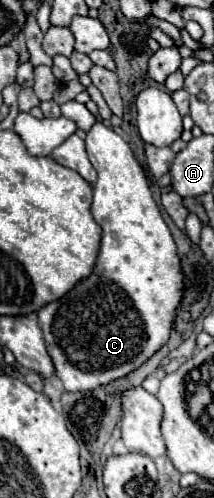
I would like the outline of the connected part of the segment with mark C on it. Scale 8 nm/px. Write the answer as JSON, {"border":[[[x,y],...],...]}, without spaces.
{"border":[[[95,122],[87,132],[85,146],[89,160],[99,174],[93,186],[91,204],[91,214],[103,230],[99,256],[87,278],[79,280],[61,300],[49,302],[37,312],[49,356],[55,364],[55,374],[69,392],[105,386],[145,364],[169,340],[173,330],[173,312],[177,312],[177,304],[181,304],[181,288],[185,286],[181,284],[181,260],[177,260],[177,246],[173,244],[173,236],[153,200],[145,172],[135,160],[127,140],[103,122]]]}

